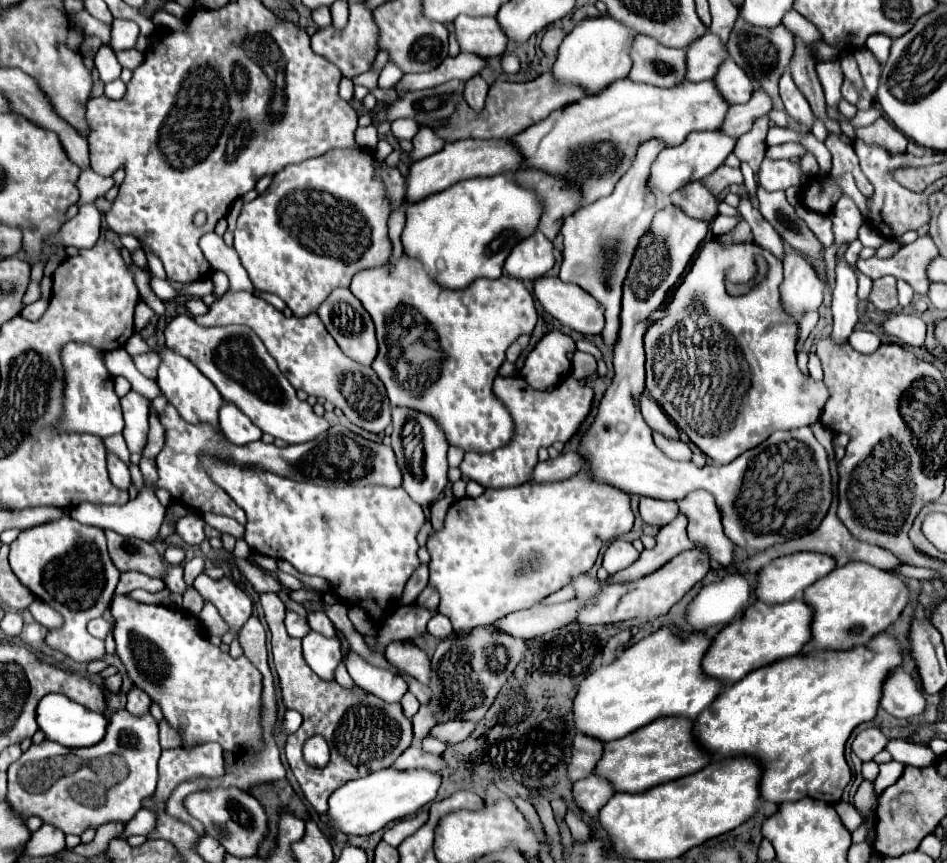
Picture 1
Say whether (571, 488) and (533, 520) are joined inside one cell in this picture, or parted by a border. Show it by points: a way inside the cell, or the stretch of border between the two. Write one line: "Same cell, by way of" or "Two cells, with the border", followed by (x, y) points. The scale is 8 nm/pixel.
Same cell, by way of (549, 501)

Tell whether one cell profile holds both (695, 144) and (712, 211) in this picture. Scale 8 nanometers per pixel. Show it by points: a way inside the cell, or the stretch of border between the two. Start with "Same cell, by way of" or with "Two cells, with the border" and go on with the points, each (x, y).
Two cells, with the border (669, 196), (674, 191), (680, 189), (680, 187), (688, 185), (688, 183), (693, 183), (694, 181), (701, 181)

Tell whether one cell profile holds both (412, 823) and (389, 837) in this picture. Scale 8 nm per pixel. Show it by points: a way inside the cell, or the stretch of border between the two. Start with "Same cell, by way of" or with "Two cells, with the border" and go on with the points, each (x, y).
Same cell, by way of (400, 830)

